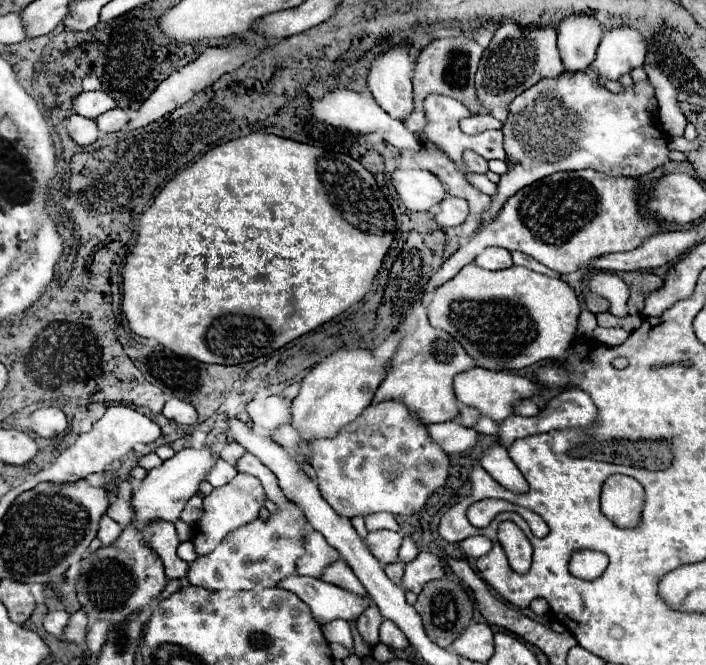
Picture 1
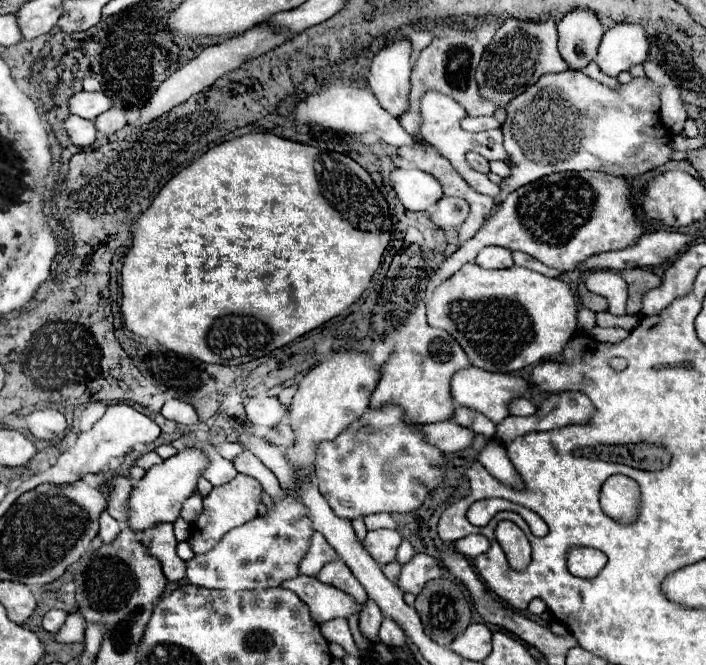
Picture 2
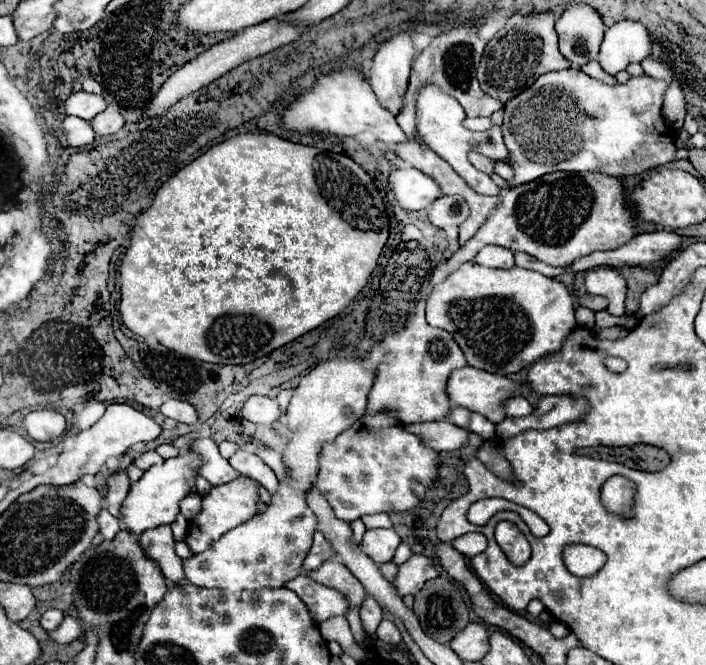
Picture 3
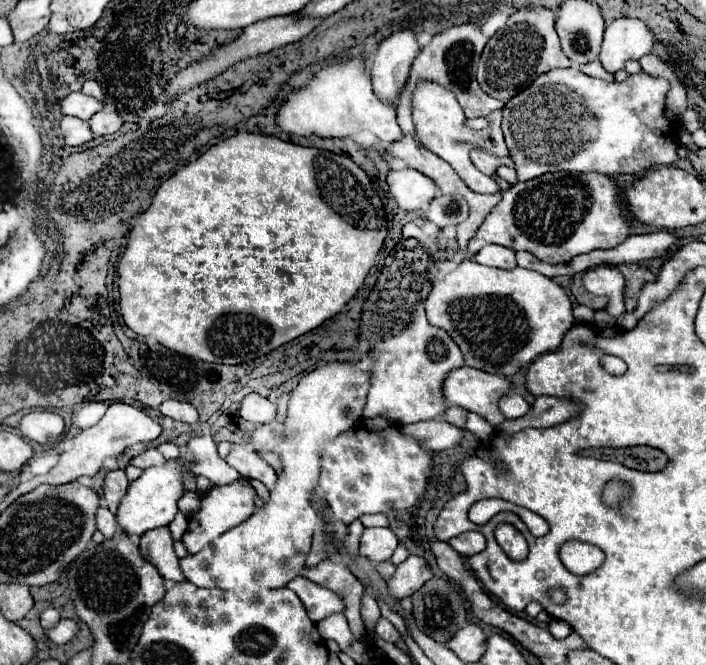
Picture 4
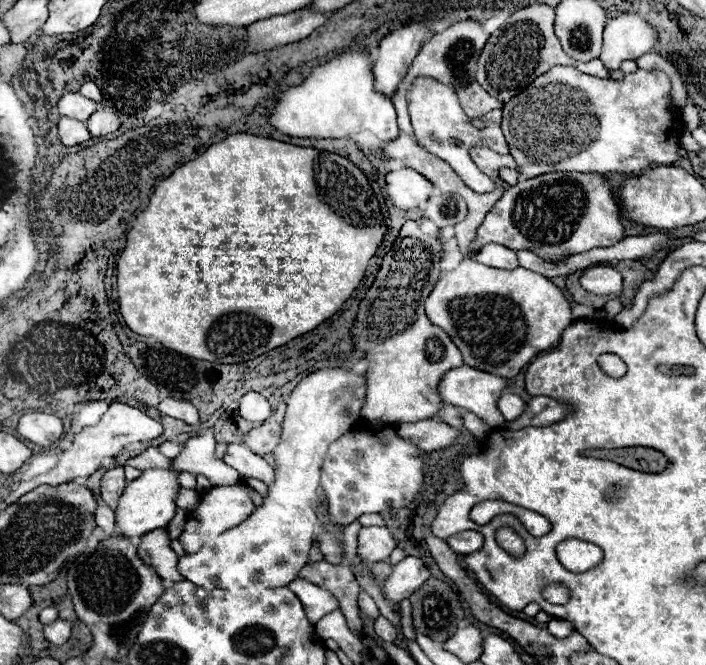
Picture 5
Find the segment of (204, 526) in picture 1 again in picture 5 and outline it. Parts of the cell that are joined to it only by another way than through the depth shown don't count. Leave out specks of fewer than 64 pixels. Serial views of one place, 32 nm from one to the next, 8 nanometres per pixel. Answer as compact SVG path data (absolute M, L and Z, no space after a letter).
M238 482L232 486L214 486L208 492L204 492L200 506L196 508L196 512L192 512L188 516L186 528L184 528L182 536L178 538L180 544L184 546L184 550L188 554L198 552L206 544L206 540L214 540L216 536L220 536L220 532L226 532L228 528L234 528L236 524L246 520L248 514L252 514L256 508L254 502L250 500L250 490L252 488L246 482Z

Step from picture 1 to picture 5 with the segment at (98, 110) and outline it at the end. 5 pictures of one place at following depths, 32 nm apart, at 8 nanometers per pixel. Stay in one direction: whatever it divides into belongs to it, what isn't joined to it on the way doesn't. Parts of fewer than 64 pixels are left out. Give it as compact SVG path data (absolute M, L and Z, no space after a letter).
M70 92L58 100L58 112L62 116L76 118L76 120L88 120L88 116L96 112L96 108L98 108L98 102L82 96L80 92Z

